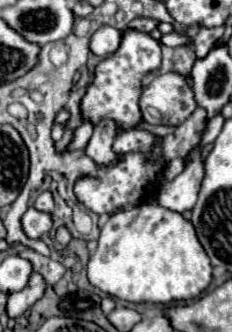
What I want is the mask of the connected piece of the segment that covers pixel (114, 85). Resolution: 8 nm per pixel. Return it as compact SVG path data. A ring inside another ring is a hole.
M127 30L117 52L103 58L95 66L93 80L87 86L85 96L81 98L83 120L89 120L93 126L97 126L101 120L113 120L117 126L117 134L137 128L143 122L139 110L139 98L145 90L143 82L149 74L159 70L159 66L161 66L161 44L145 32Z

